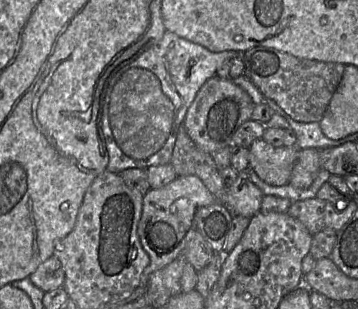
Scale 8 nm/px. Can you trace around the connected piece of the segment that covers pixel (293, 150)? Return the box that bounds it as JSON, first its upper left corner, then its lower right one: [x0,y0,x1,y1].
[248,138,301,186]

